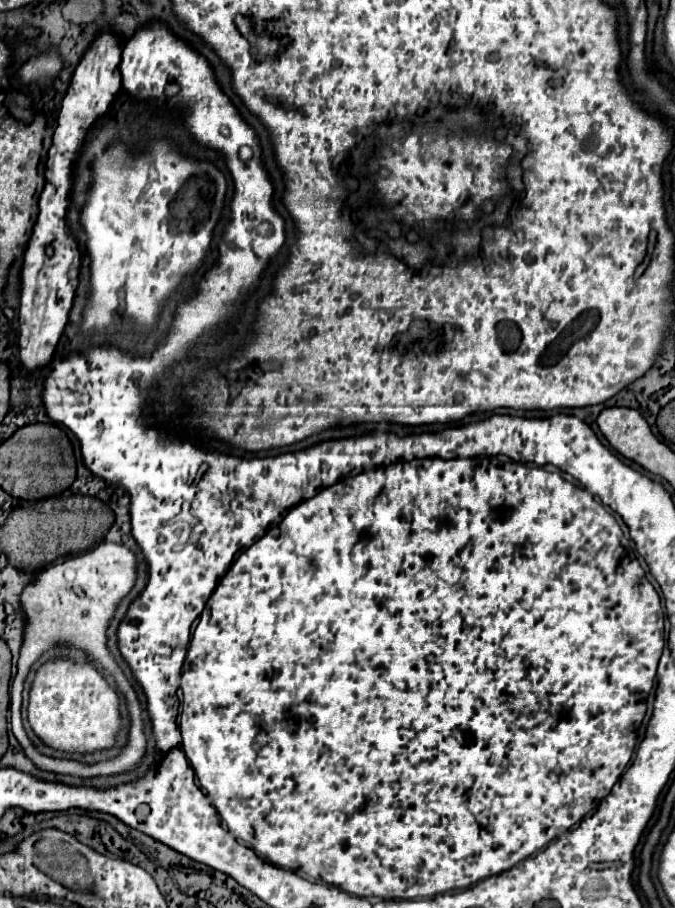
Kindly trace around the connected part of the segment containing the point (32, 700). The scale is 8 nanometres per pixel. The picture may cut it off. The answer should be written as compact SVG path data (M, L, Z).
M53 658L35 672L29 690L27 720L35 736L53 750L71 754L111 750L121 728L119 696L91 662Z

